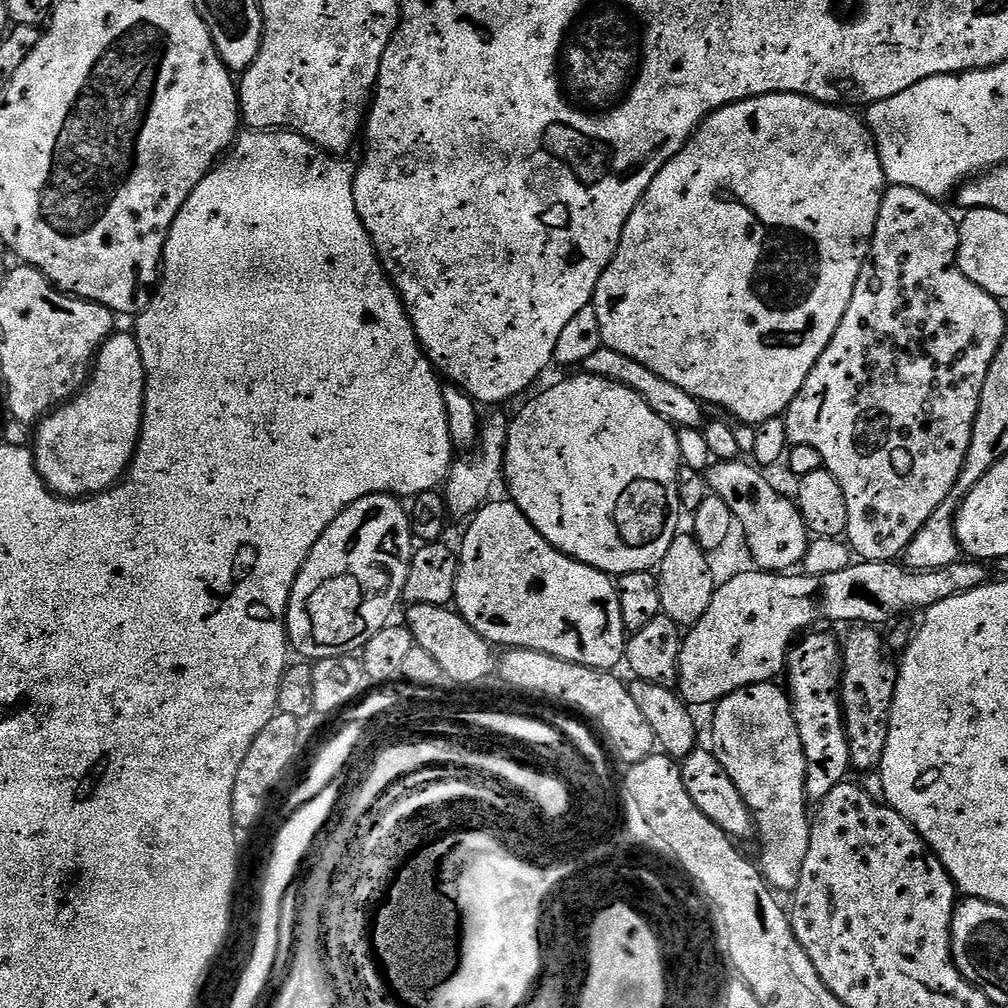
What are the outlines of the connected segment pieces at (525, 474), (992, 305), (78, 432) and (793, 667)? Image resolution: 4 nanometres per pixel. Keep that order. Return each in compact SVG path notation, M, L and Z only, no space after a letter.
M579 374L580 376L572 376L569 380L560 380L557 384L552 384L545 390L541 396L536 396L520 413L515 417L511 417L508 425L508 442L504 446L504 474L503 479L508 480L508 492L507 495L513 500L514 503L522 510L522 514L526 514L526 518L530 518L530 522L538 530L538 534L542 534L542 538L546 538L546 542L550 542L556 547L559 552L565 552L570 559L582 562L586 566L596 568L599 572L606 572L613 578L619 578L630 574L631 572L651 572L666 558L666 550L670 550L670 542L674 542L674 538L681 531L680 528L680 516L682 517L682 509L680 507L680 499L678 498L678 474L682 467L682 461L680 459L680 432L676 425L670 423L666 418L662 418L658 413L651 408L646 401L644 401L640 395L634 390L628 388L624 384L615 384L614 382L607 380L606 378L600 378L598 376L589 376L587 374Z
M894 184L885 191L882 206L878 210L878 222L874 226L872 235L870 259L864 265L862 274L858 278L858 286L854 286L854 298L850 298L850 306L830 346L826 346L814 370L810 370L802 390L798 390L787 412L782 416L789 441L792 444L809 444L819 448L824 459L824 467L834 474L834 478L838 478L846 494L846 510L848 511L846 540L851 551L861 561L895 561L908 549L908 543L914 538L914 534L922 530L926 518L930 518L930 514L934 514L934 510L938 510L938 506L942 506L942 502L950 494L966 462L966 454L970 450L970 438L974 418L978 414L982 382L986 382L986 374L994 362L994 354L998 354L998 346L1006 334L1006 328L1004 328L1005 305L996 297L986 294L982 286L970 282L970 278L966 278L966 274L962 274L962 270L957 266L960 255L960 229L957 217L952 217L943 208L944 206L941 201L932 200L918 190L910 190L910 186Z
M123 330L117 331L96 353L90 382L68 403L60 405L39 421L35 429L34 455L40 477L57 496L69 498L97 496L107 488L115 488L125 479L132 460L136 457L136 448L140 445L140 427L144 424L145 403L144 367L140 347L135 335L128 333L127 336Z
M807 636L789 651L786 691L808 763L808 799L819 802L834 790L834 786L845 783L847 776L844 775L850 772L852 759L844 729L844 708L840 704L840 682L844 678L841 641L832 636Z

